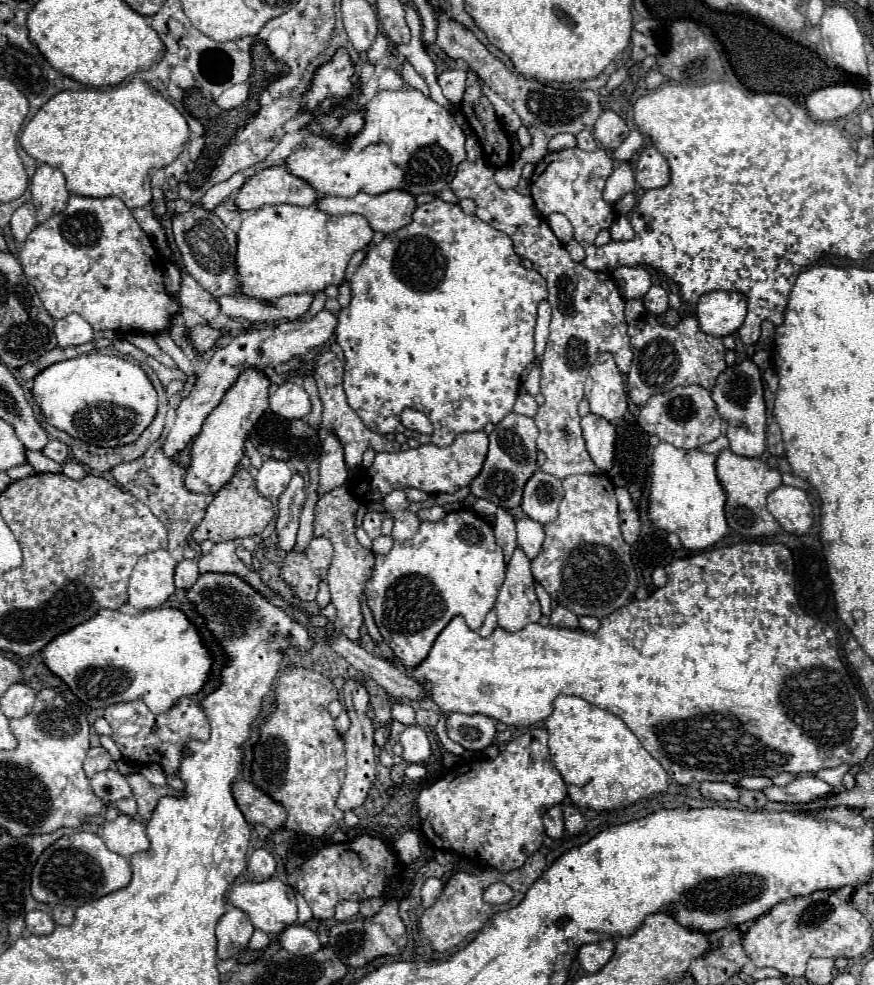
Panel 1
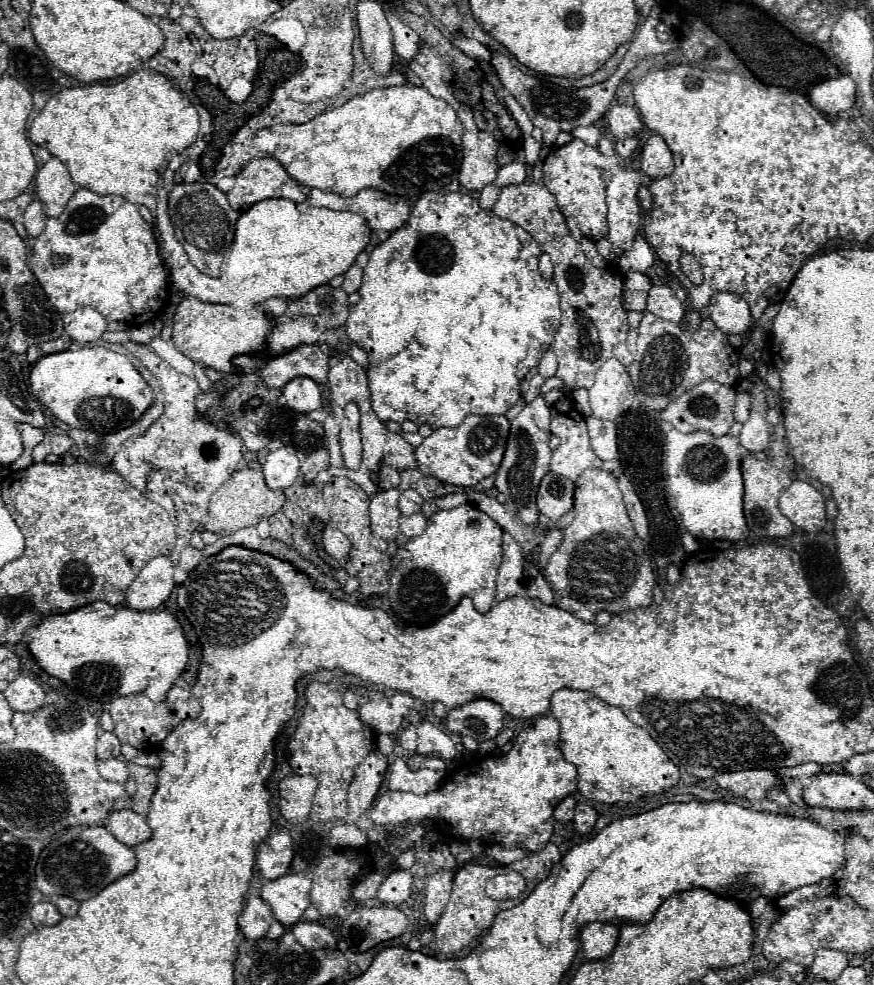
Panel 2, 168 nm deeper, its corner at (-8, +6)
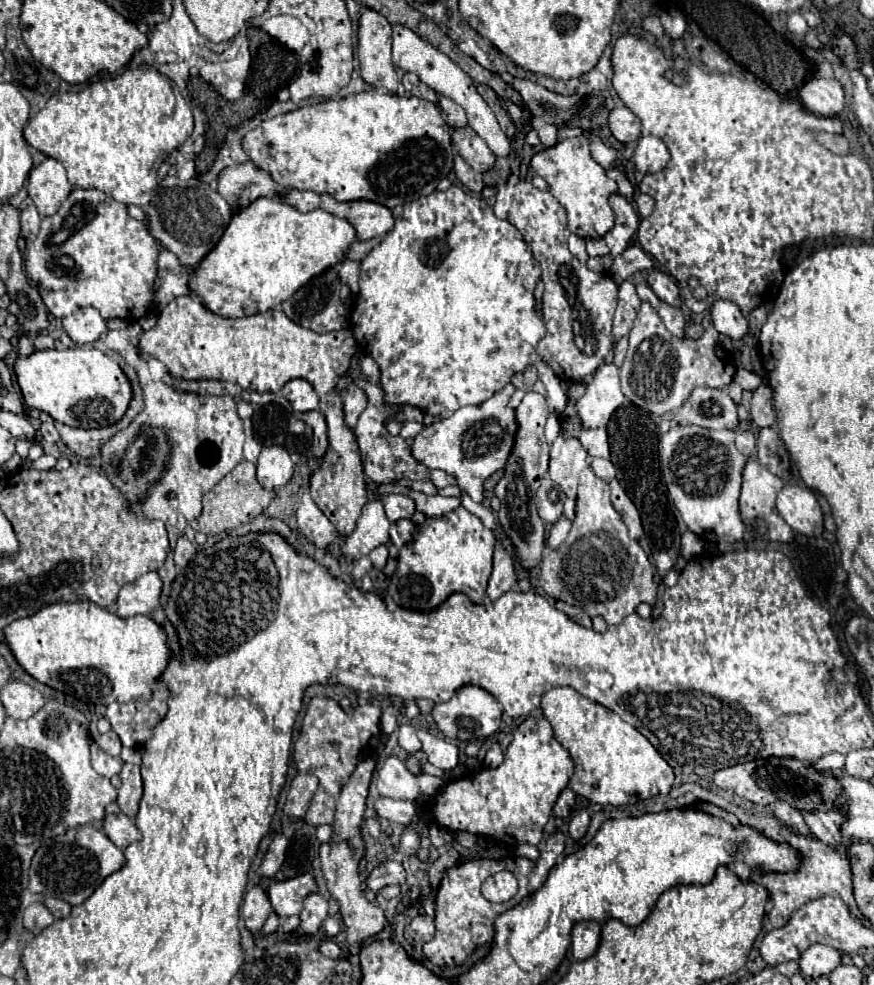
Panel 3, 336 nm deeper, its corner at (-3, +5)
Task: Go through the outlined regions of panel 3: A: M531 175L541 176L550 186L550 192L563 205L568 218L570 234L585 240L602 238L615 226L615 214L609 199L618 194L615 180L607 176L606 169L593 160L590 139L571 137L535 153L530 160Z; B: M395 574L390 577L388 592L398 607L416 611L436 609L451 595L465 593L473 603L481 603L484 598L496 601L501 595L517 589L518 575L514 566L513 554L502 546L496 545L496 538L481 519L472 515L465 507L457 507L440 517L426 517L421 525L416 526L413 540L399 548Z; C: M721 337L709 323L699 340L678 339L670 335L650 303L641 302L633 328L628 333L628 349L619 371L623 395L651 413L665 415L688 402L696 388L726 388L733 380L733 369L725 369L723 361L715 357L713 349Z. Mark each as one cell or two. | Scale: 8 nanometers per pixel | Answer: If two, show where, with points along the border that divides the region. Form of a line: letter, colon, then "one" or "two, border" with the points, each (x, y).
A: one
B: two, border (497, 545), (493, 549), (491, 571), (485, 589), (486, 597)
C: one

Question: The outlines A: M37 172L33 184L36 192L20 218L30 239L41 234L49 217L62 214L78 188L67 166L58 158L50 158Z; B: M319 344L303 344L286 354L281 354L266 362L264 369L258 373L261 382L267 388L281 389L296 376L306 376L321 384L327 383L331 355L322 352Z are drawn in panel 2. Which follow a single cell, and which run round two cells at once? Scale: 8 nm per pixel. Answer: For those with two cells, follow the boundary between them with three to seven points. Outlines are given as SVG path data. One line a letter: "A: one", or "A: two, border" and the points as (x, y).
A: two, border (34, 196), (41, 202), (42, 210), (48, 217)
B: one

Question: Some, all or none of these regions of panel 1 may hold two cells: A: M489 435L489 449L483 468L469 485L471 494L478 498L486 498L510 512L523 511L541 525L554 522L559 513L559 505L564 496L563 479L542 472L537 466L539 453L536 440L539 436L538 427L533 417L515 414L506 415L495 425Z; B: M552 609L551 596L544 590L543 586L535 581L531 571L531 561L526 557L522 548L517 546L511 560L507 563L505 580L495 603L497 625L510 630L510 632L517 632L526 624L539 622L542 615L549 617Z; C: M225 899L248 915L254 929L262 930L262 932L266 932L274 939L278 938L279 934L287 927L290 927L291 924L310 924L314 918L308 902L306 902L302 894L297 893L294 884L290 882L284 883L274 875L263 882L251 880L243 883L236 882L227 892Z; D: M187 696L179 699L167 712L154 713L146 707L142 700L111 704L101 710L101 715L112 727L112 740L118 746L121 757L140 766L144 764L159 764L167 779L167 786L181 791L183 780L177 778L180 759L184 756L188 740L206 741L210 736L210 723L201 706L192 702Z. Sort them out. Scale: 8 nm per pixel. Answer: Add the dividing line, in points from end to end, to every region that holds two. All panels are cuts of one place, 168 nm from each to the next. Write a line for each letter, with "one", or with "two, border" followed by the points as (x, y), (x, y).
A: two, border (538, 468), (524, 484), (519, 509)
B: two, border (534, 580), (533, 590), (543, 614)
C: two, border (297, 893), (295, 896), (297, 922)
D: one

